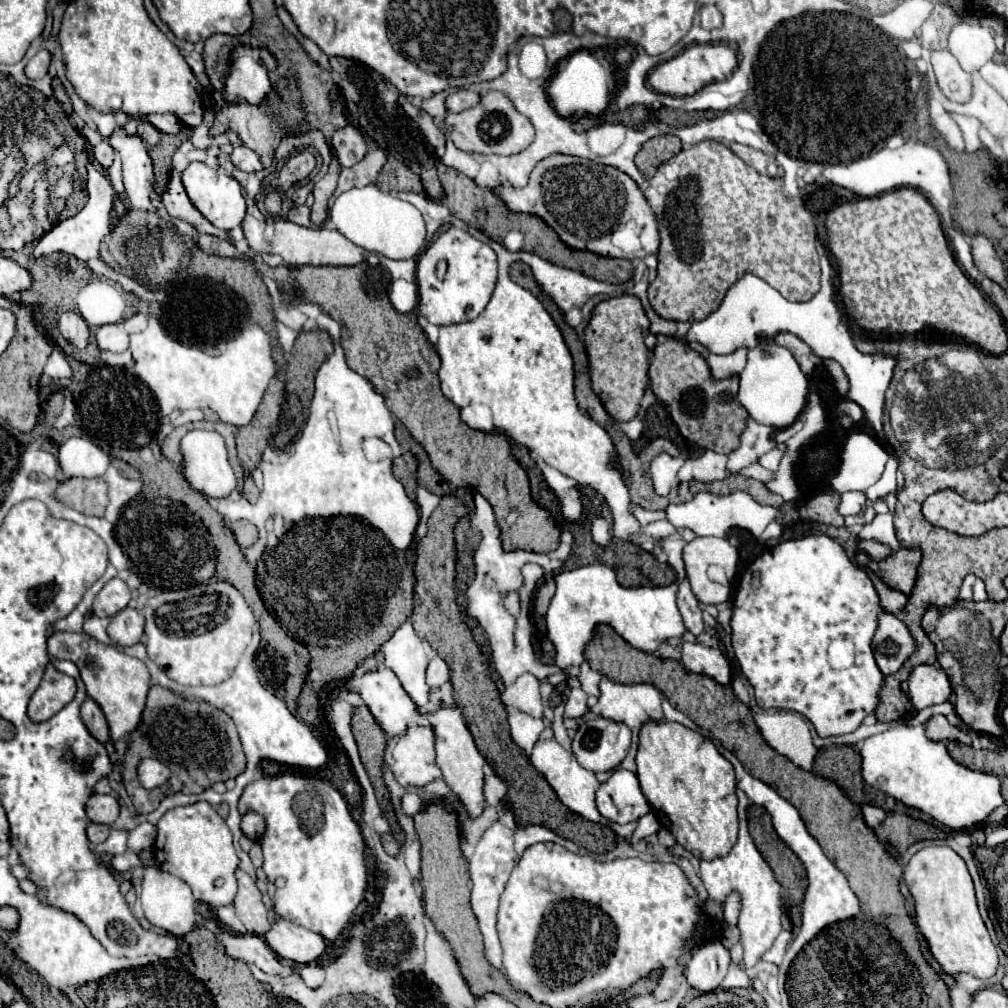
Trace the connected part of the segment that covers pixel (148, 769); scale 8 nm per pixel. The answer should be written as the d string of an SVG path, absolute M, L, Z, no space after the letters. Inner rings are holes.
M142 759L142 761L140 761L138 779L140 779L142 787L156 789L156 787L164 785L164 783L170 779L170 771L168 771L168 767L164 767L164 765L162 765L160 761L156 761L156 759Z

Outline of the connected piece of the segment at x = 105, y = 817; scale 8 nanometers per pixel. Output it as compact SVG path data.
M94 793L86 803L86 815L92 823L112 825L120 815L120 805L114 795L98 795Z

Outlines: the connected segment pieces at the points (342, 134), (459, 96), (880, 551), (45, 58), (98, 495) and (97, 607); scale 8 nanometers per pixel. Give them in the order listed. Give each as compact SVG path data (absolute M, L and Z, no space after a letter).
M354 125L338 129L332 137L332 147L336 149L336 157L342 167L356 165L368 153L368 141Z
M460 89L446 99L446 107L450 113L466 111L470 107L476 107L476 103L480 103L480 95L474 91L466 91L466 89Z
M858 539L858 549L866 551L874 561L880 561L880 559L884 559L884 557L892 555L892 551L890 551L890 549L886 549L884 545L874 543L874 541L864 541L864 539Z
M42 49L42 51L38 51L30 61L28 61L28 65L26 65L26 75L30 77L30 79L40 79L40 77L44 77L46 73L48 73L48 65L50 65L50 53L46 51L46 49Z
M72 477L56 487L54 497L80 513L102 515L108 505L108 483L104 477Z
M114 577L94 597L92 613L96 617L114 617L118 611L122 611L128 605L128 601L130 601L130 589L122 579Z

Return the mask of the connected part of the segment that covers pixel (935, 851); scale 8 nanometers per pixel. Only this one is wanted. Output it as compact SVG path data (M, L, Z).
M934 841L910 859L904 871L904 881L914 897L916 925L926 937L932 955L942 965L942 971L948 975L966 971L980 979L992 977L998 967L998 955L980 917L974 883L964 859L946 842Z

